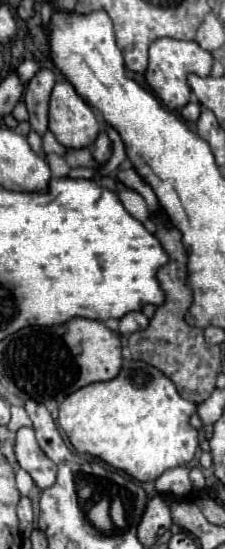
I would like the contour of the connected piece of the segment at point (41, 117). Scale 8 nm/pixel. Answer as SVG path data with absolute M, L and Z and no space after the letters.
M41 68L25 86L29 124L39 136L47 132L47 108L49 108L49 96L51 96L53 84L55 84L53 72L49 68Z

